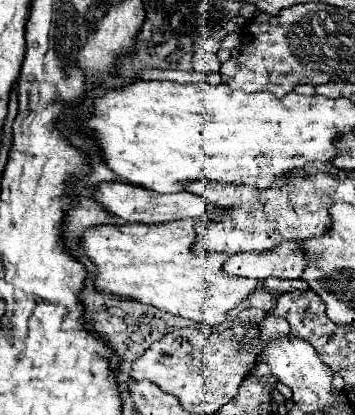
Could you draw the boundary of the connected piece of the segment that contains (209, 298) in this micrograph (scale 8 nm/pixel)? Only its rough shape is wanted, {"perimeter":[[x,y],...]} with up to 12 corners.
{"perimeter":[[196,218],[82,234],[94,288],[218,326],[262,282],[197,255]]}

